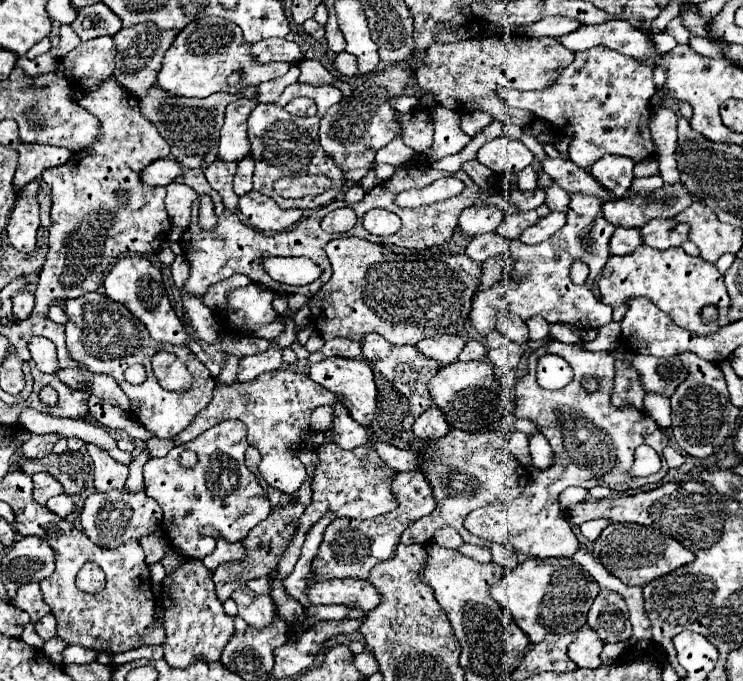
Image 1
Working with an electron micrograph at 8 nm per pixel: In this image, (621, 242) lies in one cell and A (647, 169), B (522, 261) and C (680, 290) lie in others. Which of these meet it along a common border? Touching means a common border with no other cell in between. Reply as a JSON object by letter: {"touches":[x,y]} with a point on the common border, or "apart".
{"A":"apart","B":{"touches":[609,241]},"C":{"touches":[626,253]}}

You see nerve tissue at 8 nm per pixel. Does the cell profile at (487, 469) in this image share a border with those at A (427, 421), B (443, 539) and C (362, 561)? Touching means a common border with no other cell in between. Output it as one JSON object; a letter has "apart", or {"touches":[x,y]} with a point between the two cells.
{"A":{"touches":[436,438]},"B":{"touches":[451,527]},"C":{"touches":[433,499]}}

